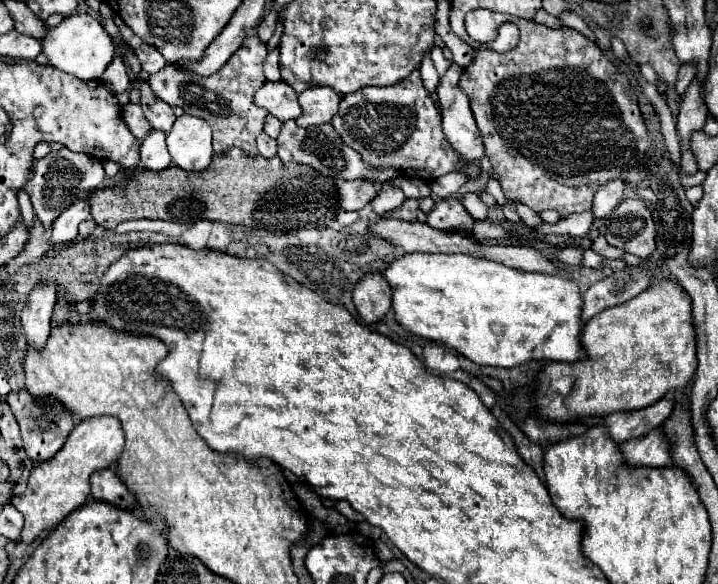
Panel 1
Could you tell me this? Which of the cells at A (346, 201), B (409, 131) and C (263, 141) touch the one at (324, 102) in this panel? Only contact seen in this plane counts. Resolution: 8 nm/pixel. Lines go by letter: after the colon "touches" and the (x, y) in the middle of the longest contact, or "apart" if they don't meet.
A: apart
B: touches (338, 109)
C: apart

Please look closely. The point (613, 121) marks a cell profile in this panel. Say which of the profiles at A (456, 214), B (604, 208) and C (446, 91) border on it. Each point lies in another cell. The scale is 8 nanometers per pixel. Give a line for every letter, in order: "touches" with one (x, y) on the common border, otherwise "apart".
A: apart
B: touches (602, 184)
C: touches (472, 112)

